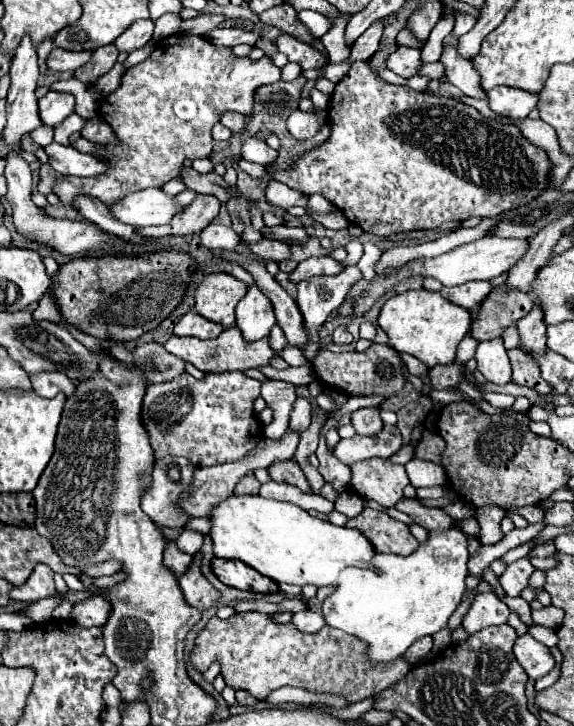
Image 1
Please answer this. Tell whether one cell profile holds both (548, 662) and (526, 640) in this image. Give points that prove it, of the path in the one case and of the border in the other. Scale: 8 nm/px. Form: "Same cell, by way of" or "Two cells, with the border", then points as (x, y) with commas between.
Same cell, by way of (535, 653)

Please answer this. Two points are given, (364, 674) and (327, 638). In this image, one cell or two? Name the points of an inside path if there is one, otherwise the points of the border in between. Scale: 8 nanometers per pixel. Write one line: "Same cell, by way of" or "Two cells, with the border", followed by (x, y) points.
Same cell, by way of (346, 659)

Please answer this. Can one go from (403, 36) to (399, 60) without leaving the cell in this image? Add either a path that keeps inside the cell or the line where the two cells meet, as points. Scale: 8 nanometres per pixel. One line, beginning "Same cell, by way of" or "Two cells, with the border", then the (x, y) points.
Two cells, with the border (398, 45), (404, 45), (405, 47), (413, 47), (413, 49), (421, 50)

